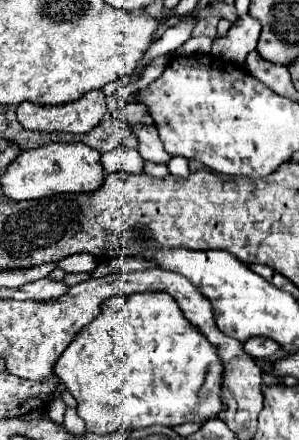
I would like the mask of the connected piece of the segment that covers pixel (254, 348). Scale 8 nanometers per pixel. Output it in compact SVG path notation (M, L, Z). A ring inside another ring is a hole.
M251 338L251 340L243 342L243 348L253 358L267 358L267 356L273 356L281 350L279 344L275 344L269 338Z

